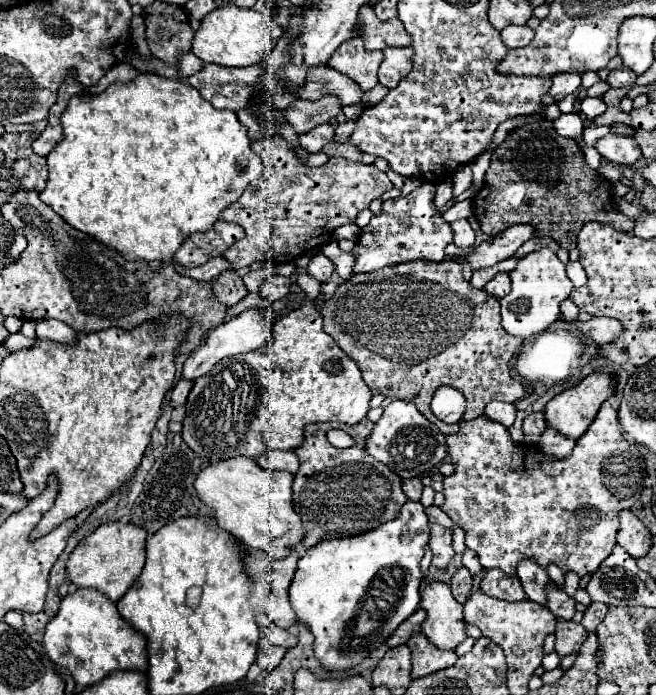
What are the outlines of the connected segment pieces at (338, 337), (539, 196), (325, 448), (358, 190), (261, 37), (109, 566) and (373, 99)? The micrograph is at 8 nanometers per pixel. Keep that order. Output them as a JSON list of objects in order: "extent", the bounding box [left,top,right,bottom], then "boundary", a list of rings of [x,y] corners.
[{"extent":[322,258,524,434],"boundary":[[[448,258],[448,260],[442,260],[442,262],[430,262],[430,260],[414,260],[414,262],[406,262],[406,264],[398,264],[398,266],[388,266],[388,268],[382,268],[382,270],[376,270],[376,272],[370,272],[370,274],[354,274],[350,280],[342,282],[338,286],[338,290],[334,292],[334,296],[324,304],[322,308],[322,316],[324,316],[324,330],[336,340],[336,344],[358,364],[358,368],[362,370],[362,378],[364,382],[368,384],[370,392],[372,394],[382,394],[386,398],[396,398],[396,400],[408,400],[412,402],[428,420],[436,422],[436,426],[444,432],[444,434],[454,434],[458,428],[460,428],[460,422],[456,424],[446,424],[442,420],[438,420],[432,410],[430,410],[430,400],[434,396],[434,392],[440,388],[440,386],[452,386],[456,390],[460,390],[466,398],[466,412],[462,416],[462,422],[466,420],[474,420],[478,418],[486,404],[492,402],[492,400],[500,400],[500,402],[516,402],[524,396],[524,386],[520,380],[514,380],[510,376],[510,362],[512,358],[518,354],[520,350],[520,344],[522,340],[516,340],[514,336],[508,336],[504,330],[502,330],[502,324],[500,324],[500,298],[488,294],[484,288],[476,290],[470,286],[470,282],[464,278],[462,274],[462,266],[460,262]]]},{"extent":[472,112,634,250],"boundary":[[[542,112],[534,114],[534,118],[536,120],[526,124],[524,128],[512,130],[506,136],[506,140],[492,152],[492,160],[490,160],[490,168],[484,176],[484,184],[472,198],[472,208],[480,222],[480,230],[488,236],[496,236],[498,232],[506,230],[512,224],[530,222],[536,226],[536,236],[550,236],[566,250],[576,248],[576,236],[588,220],[604,222],[618,230],[632,230],[634,218],[626,218],[614,206],[612,182],[608,182],[604,176],[600,176],[596,170],[592,170],[586,164],[584,154],[578,148],[576,140],[560,136],[554,130],[554,120],[544,118]]]},{"extent":[292,418,406,548],"boundary":[[[368,418],[360,420],[354,426],[340,424],[338,428],[348,432],[354,438],[354,446],[340,450],[334,448],[326,432],[328,424],[308,424],[304,430],[304,442],[296,448],[300,458],[300,470],[296,472],[292,492],[294,492],[294,510],[302,518],[304,538],[302,546],[312,548],[322,540],[346,538],[378,528],[390,518],[400,514],[406,494],[402,490],[402,478],[394,474],[388,466],[372,458],[366,450],[366,440],[372,434],[374,422]]]},{"extent":[220,138,394,270],"boundary":[[[284,138],[254,142],[252,150],[262,158],[264,170],[260,178],[220,214],[222,220],[234,222],[246,232],[242,240],[222,254],[234,270],[250,266],[260,258],[276,264],[294,262],[310,248],[326,244],[338,226],[354,222],[356,214],[368,208],[374,198],[380,198],[386,190],[394,188],[386,172],[380,172],[374,164],[330,158],[318,168],[305,166]]]},{"extent":[192,6,282,68],"boundary":[[[226,6],[226,8],[216,8],[202,18],[202,24],[192,40],[192,52],[200,60],[212,64],[234,66],[234,68],[254,66],[262,60],[262,54],[268,54],[274,48],[274,42],[278,42],[280,36],[282,36],[282,28],[266,14],[252,8]]]},{"extent":[66,522,146,602],"boundary":[[[106,522],[96,532],[86,536],[68,556],[66,572],[76,588],[94,588],[108,596],[112,602],[118,602],[138,574],[144,568],[144,540],[146,532],[134,524]]]},{"extent":[362,84,390,105],"boundary":[[[377,84],[373,89],[364,93],[362,97],[362,103],[368,105],[374,105],[380,102],[390,90],[381,84]]]}]

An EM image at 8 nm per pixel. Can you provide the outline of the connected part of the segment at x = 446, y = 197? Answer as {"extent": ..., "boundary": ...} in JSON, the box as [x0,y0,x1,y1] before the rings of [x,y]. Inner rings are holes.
{"extent":[434,180,452,208],"boundary":[[[444,180],[444,182],[438,184],[434,204],[436,204],[436,208],[442,208],[442,206],[446,206],[450,202],[452,202],[452,184],[448,180]]]}

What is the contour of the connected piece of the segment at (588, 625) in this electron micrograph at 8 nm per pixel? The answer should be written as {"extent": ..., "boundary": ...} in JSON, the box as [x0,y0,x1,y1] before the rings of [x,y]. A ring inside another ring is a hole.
{"extent":[582,604,608,632],"boundary":[[[590,604],[588,610],[584,612],[582,626],[584,626],[588,632],[596,632],[598,624],[606,618],[606,612],[608,612],[608,606],[606,606],[606,604]]]}

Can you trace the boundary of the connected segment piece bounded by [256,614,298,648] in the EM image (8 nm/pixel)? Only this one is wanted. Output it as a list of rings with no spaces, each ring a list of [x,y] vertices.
[[[258,614],[258,626],[260,626],[260,632],[262,632],[262,636],[266,636],[272,644],[280,644],[280,646],[284,646],[284,648],[292,648],[296,642],[298,642],[298,638],[296,636],[292,636],[288,630],[282,630],[282,628],[278,628],[278,626],[274,626],[266,616],[262,616],[262,614]]]

